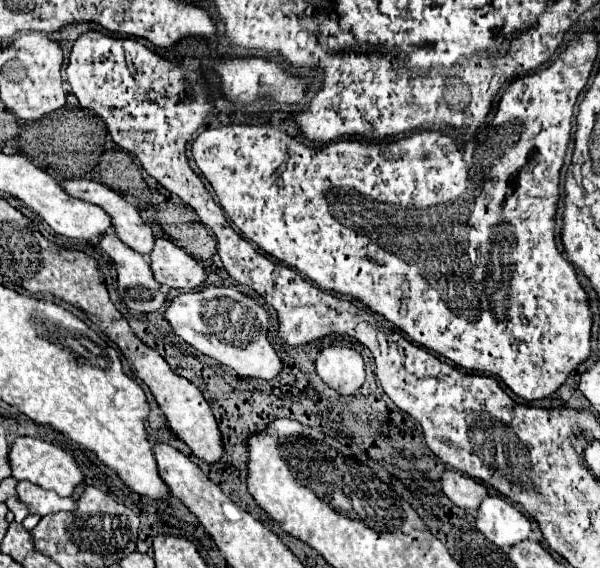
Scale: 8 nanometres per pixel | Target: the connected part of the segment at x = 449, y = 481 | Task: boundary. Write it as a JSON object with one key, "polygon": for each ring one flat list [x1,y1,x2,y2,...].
{"polygon":[[447,470,441,478,441,486,443,486,443,492,445,496,457,504,459,508,465,508,469,512,477,512,481,502,487,498,487,488,485,484,461,474,461,472,455,472,455,470]]}

